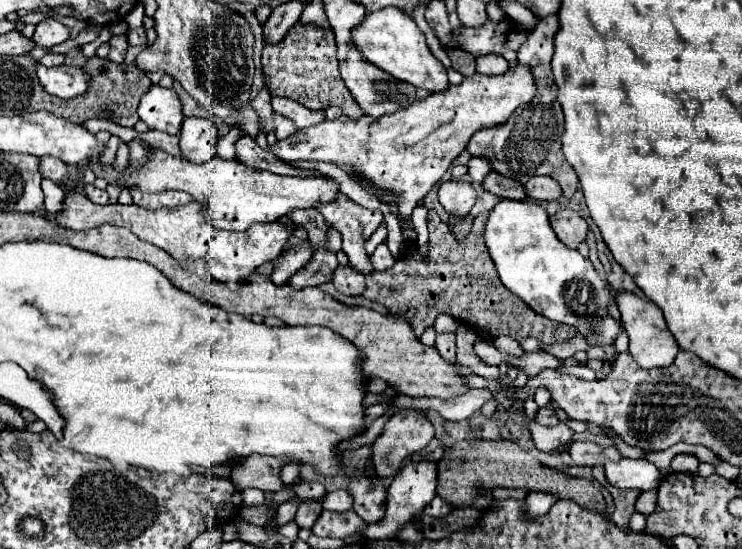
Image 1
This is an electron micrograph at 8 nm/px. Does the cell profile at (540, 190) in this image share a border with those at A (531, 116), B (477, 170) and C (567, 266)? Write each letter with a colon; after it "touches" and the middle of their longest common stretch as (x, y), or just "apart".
A: touches (548, 176)
B: apart
C: touches (534, 201)

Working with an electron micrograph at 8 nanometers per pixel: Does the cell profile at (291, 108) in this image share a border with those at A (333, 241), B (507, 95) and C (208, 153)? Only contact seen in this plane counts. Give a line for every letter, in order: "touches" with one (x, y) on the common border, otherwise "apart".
A: apart
B: touches (310, 126)
C: apart

